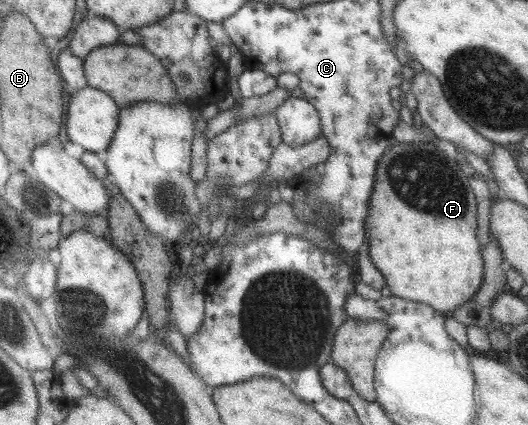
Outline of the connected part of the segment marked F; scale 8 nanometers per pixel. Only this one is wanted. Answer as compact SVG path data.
M430 138L425 142L391 141L391 148L376 162L374 183L368 198L367 232L369 257L382 274L391 295L422 302L444 314L467 302L483 282L483 262L476 233L476 204L468 177L455 159L448 158Z

